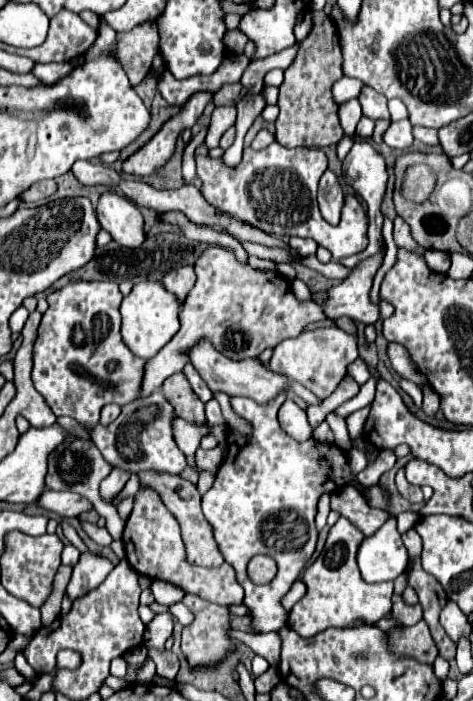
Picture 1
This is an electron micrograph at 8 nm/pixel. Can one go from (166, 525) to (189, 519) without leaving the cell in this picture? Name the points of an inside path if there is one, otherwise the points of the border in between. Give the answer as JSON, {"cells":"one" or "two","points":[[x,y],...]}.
{"cells":"two","points":[[141,487],[148,487],[158,492],[166,508],[179,522],[187,557],[192,564],[211,568],[221,566],[223,561]]}

